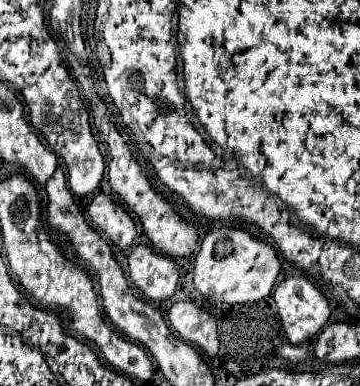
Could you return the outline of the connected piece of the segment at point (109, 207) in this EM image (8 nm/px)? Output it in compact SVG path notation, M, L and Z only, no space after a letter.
M98 193L94 201L88 205L88 215L92 223L120 249L132 245L136 237L136 227L130 213L108 195Z

